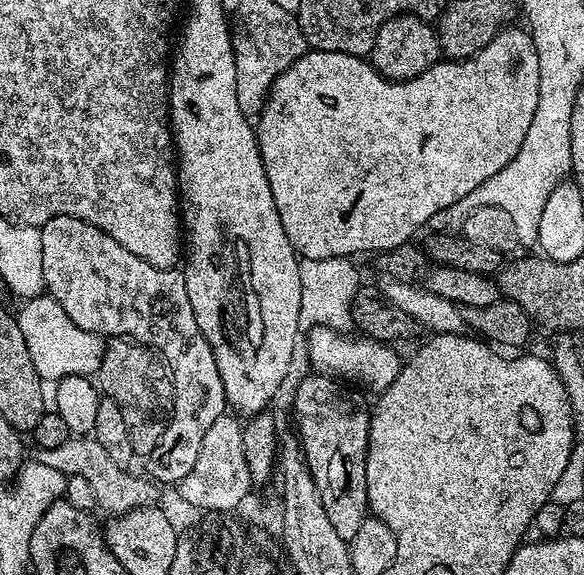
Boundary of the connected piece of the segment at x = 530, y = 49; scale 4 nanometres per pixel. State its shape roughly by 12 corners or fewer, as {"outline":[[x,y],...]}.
{"outline":[[525,28],[387,81],[307,51],[256,121],[302,259],[400,247],[520,151]]}

